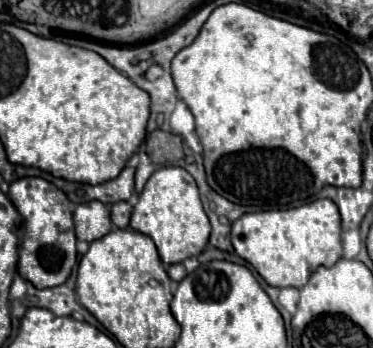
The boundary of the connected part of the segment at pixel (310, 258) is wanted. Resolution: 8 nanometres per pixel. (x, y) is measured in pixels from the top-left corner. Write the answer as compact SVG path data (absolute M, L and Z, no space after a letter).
M315 200L299 208L245 214L233 222L231 244L269 286L303 288L309 274L319 266L333 266L343 256L339 210L331 200Z

